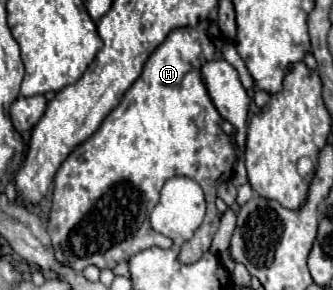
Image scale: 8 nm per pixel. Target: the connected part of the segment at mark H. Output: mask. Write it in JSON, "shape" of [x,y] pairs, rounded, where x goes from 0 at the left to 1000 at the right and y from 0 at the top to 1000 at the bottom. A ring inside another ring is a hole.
{"shape":[[[637,66],[607,72],[589,93],[535,93],[517,100],[498,141],[444,197],[426,259],[414,279],[372,321],[360,362],[306,417],[294,452],[240,493],[204,548],[180,569],[162,631],[162,686],[144,762],[144,797],[174,879],[174,900],[210,907],[222,934],[246,934],[264,914],[288,914],[300,928],[336,928],[360,886],[402,879],[450,845],[511,852],[517,831],[480,803],[462,803],[450,769],[438,762],[456,714],[474,700],[474,672],[486,638],[523,603],[559,603],[589,617],[607,638],[607,659],[625,693],[625,728],[613,769],[589,790],[583,817],[547,838],[541,893],[547,907],[583,907],[631,859],[637,810],[661,776],[649,693],[649,652],[661,631],[685,624],[703,597],[709,514],[697,479],[667,452],[667,397],[637,362],[637,341],[607,279],[601,231],[613,210],[661,203],[667,183],[667,114],[655,107]],[[390,831],[384,872],[372,879],[366,852]]]}

